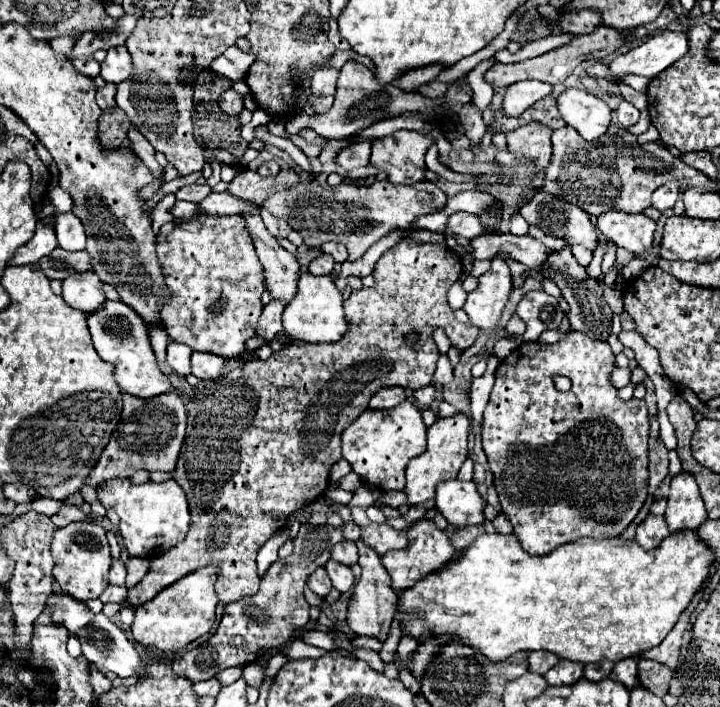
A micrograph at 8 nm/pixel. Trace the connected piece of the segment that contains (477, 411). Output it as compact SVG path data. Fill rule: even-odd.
M489 357L487 359L487 371L483 377L479 379L473 379L471 381L471 415L475 419L475 423L481 425L481 415L483 415L483 409L489 401L489 393L491 393L491 387L493 387L493 381L495 381L495 371L499 367L499 359L497 357Z

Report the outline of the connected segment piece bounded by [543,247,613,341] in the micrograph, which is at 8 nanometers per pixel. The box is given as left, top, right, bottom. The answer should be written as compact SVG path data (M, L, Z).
M565 247L563 251L555 253L555 265L551 265L551 273L543 273L543 277L551 279L557 283L557 287L561 289L561 295L565 297L565 301L569 303L569 329L571 331L581 331L587 337L593 339L601 339L607 341L607 337L611 335L611 319L613 313L609 309L609 305L603 299L603 289L599 285L597 279L591 279L585 271L585 267L581 267L577 263L577 259L571 255L571 249Z

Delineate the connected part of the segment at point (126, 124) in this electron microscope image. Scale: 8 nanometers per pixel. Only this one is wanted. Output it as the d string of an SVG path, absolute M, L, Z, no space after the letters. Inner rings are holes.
M115 105L113 109L101 113L99 127L97 127L97 139L105 149L117 149L127 139L129 127L131 127L131 121L127 113Z

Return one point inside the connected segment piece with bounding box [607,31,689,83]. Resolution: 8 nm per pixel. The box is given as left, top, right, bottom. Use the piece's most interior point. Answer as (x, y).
(658, 52)

